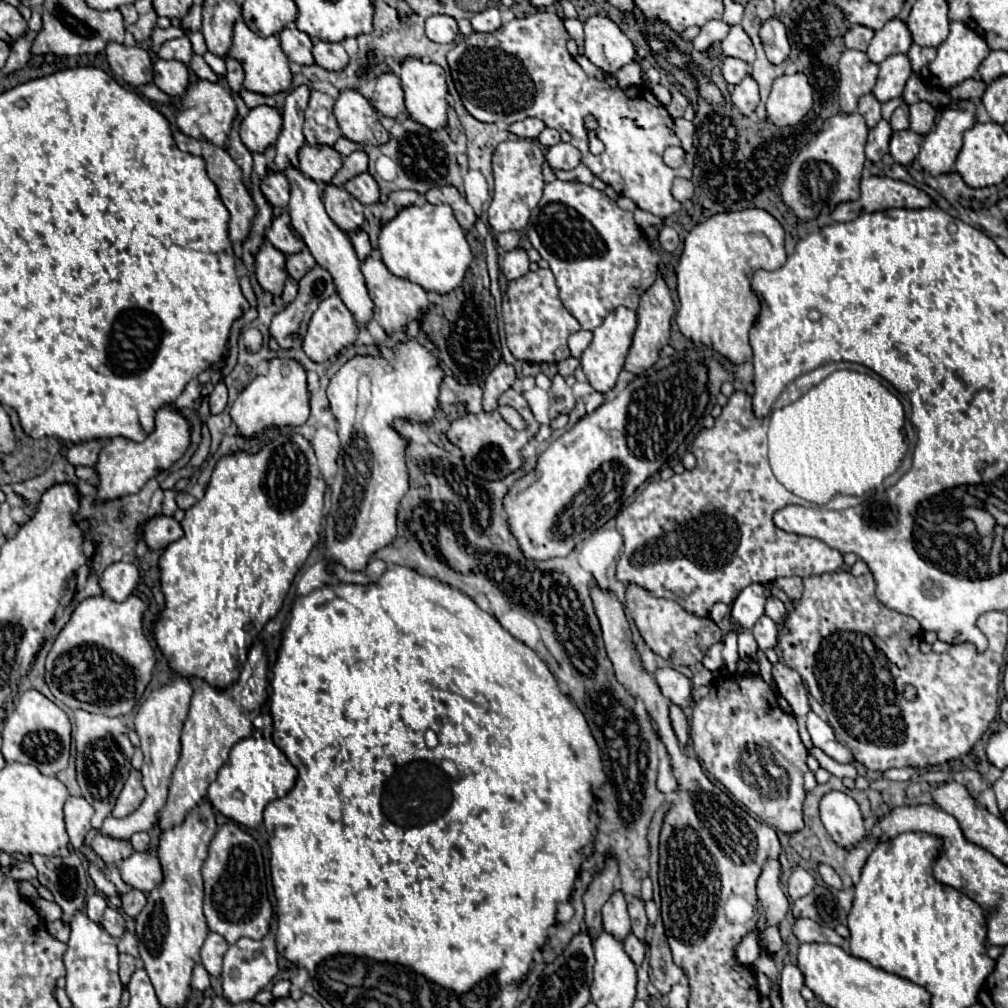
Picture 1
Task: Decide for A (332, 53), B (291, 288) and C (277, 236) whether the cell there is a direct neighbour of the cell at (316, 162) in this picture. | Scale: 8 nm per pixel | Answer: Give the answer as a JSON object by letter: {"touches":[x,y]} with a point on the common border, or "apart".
{"A":"apart","B":"apart","C":"apart"}

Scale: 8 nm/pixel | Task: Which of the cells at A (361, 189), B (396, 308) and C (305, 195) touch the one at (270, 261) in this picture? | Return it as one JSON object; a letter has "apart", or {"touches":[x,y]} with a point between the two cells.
{"A":"apart","B":"apart","C":"apart"}

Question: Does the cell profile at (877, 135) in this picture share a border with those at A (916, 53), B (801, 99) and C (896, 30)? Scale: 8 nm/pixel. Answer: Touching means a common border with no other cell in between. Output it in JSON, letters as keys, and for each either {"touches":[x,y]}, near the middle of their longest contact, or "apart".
{"A":"apart","B":"apart","C":"apart"}

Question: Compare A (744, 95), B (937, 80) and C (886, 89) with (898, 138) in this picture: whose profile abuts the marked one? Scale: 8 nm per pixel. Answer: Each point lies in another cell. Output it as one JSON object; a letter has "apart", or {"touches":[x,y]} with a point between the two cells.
{"A":"apart","B":"apart","C":"apart"}

